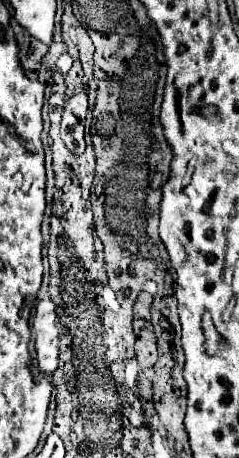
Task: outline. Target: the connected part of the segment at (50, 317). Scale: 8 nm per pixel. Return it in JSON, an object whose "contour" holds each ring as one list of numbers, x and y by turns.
{"contour":[[44,296,36,306,34,316,34,330,36,330,36,352,38,352,38,366,42,372,50,374,58,366,58,344,60,344,60,330,56,326,56,304]]}

